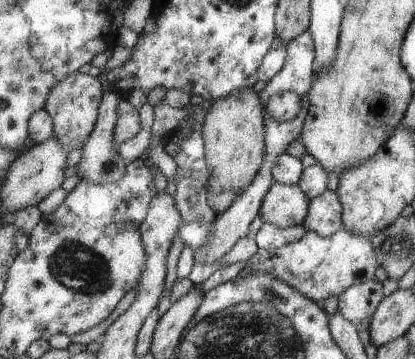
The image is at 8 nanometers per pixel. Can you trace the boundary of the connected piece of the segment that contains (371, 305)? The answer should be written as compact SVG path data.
M373 278L346 289L338 297L338 311L355 325L363 325L363 319L373 319L383 298L383 285Z

